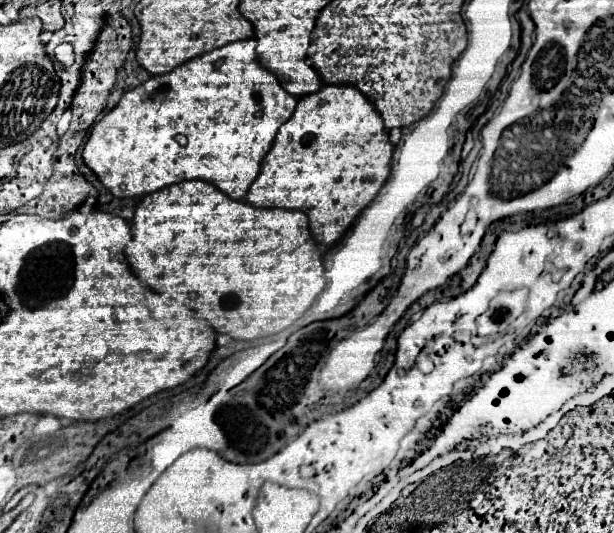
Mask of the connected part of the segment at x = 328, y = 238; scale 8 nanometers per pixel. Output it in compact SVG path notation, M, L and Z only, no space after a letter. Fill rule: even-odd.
M326 84L322 90L298 98L294 116L278 130L278 136L274 138L274 144L266 154L266 160L262 162L258 180L254 180L254 184L250 186L246 200L264 208L276 206L308 212L310 232L314 240L318 244L330 246L344 236L358 214L374 200L374 196L384 186L392 160L392 154L388 152L394 154L394 144L390 142L384 120L374 104L350 84Z

